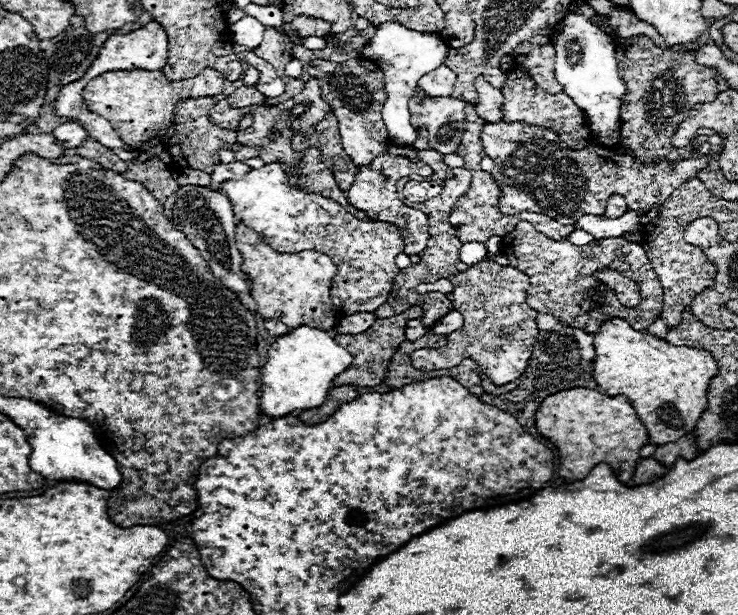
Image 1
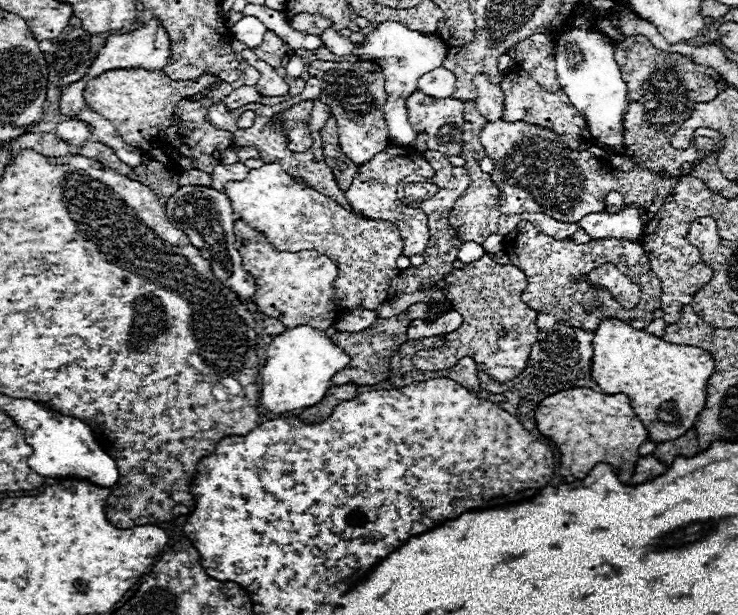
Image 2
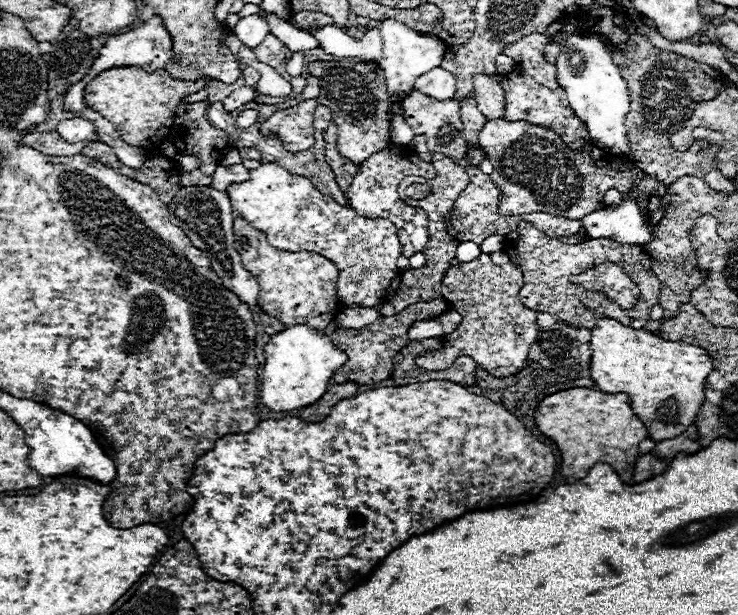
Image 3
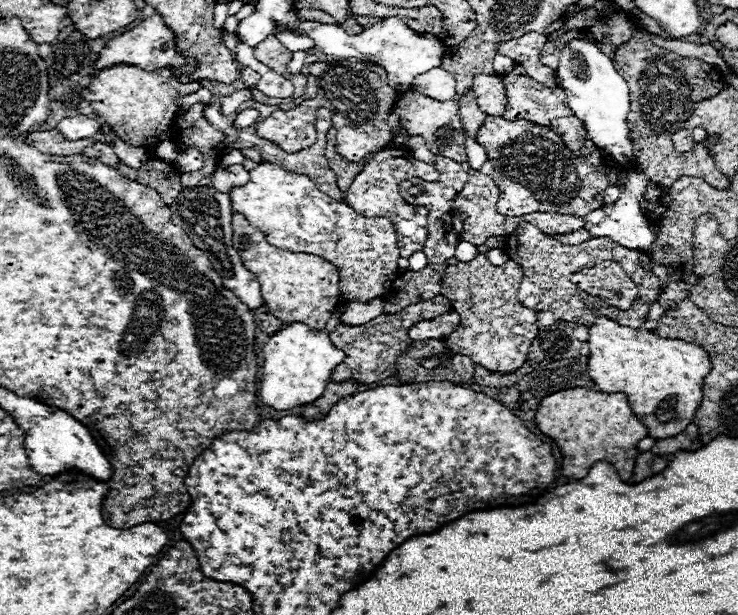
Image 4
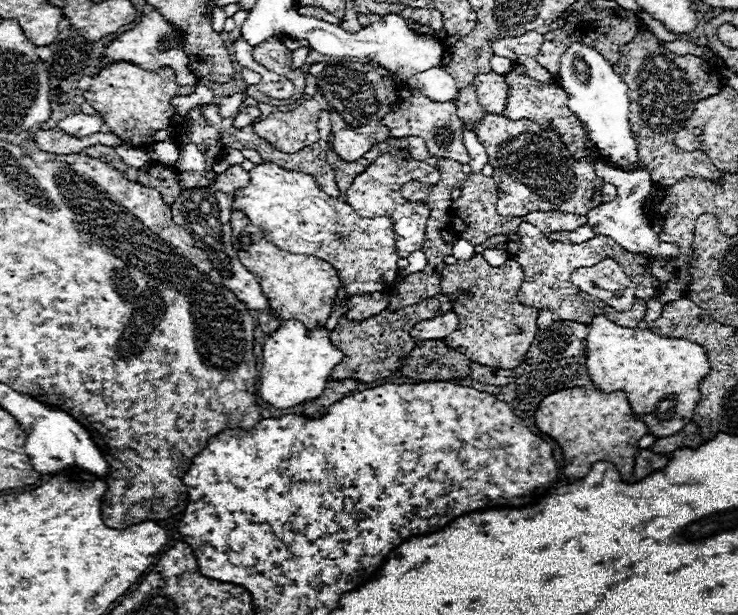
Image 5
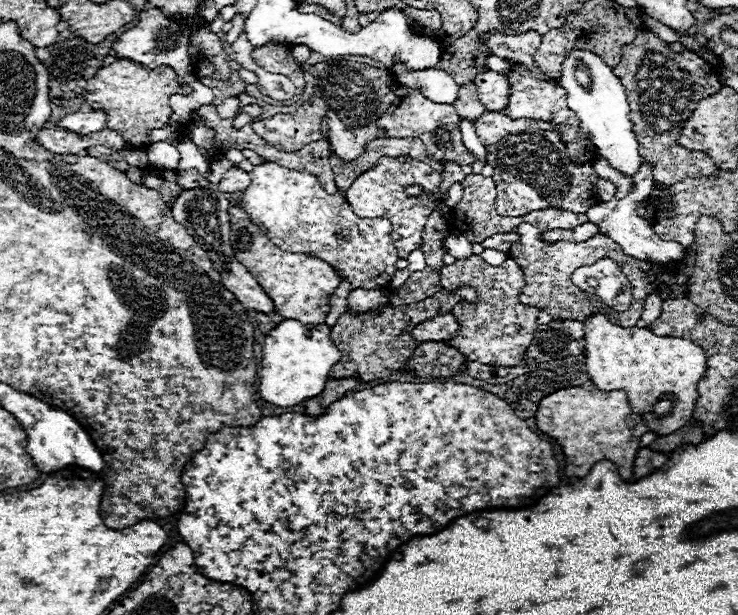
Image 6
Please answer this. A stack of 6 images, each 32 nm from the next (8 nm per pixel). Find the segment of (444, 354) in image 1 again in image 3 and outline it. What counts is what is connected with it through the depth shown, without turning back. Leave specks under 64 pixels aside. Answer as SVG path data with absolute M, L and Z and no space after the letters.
M480 254L480 258L472 262L452 266L442 280L440 294L456 312L462 314L462 324L452 334L444 336L444 348L416 356L416 364L424 370L444 370L454 364L458 356L470 356L478 368L496 378L508 378L520 372L539 332L537 313L526 308L518 298L522 286L524 274L516 264L508 262L496 266L488 254Z

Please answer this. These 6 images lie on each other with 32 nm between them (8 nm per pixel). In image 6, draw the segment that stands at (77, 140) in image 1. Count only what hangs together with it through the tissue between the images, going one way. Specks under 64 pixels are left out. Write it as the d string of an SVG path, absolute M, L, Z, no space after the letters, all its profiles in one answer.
M92 110L92 112L72 112L68 116L64 116L58 122L60 128L76 132L76 134L92 134L92 132L100 132L106 128L106 114L100 110Z

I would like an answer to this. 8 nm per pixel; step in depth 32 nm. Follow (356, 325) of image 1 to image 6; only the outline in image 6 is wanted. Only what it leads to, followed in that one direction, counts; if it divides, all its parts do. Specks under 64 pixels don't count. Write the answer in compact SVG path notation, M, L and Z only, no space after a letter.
M358 288L350 292L350 312L362 314L370 310L379 310L389 302L388 296L382 290Z

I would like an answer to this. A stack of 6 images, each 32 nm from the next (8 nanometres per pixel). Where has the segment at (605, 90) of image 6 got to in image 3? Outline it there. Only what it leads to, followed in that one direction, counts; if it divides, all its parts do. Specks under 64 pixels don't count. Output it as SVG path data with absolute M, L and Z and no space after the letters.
M578 30L560 42L560 54L556 60L558 84L564 88L570 106L576 116L584 118L592 142L618 158L628 158L630 144L626 140L624 118L630 110L630 96L624 78L620 76L618 66L612 60L612 46L608 46L600 36Z

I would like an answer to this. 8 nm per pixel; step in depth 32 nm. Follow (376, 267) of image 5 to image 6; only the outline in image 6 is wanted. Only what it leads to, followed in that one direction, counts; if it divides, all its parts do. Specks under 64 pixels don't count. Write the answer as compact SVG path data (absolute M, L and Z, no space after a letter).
M264 162L254 166L250 176L252 184L242 192L244 198L238 206L248 210L252 222L256 222L256 226L260 226L264 234L276 242L276 246L296 254L312 252L314 256L326 260L340 270L342 278L350 280L350 290L372 290L390 284L396 272L398 254L388 218L356 216L342 192L336 196L326 194L316 176L310 172L298 172L282 168L276 162Z

